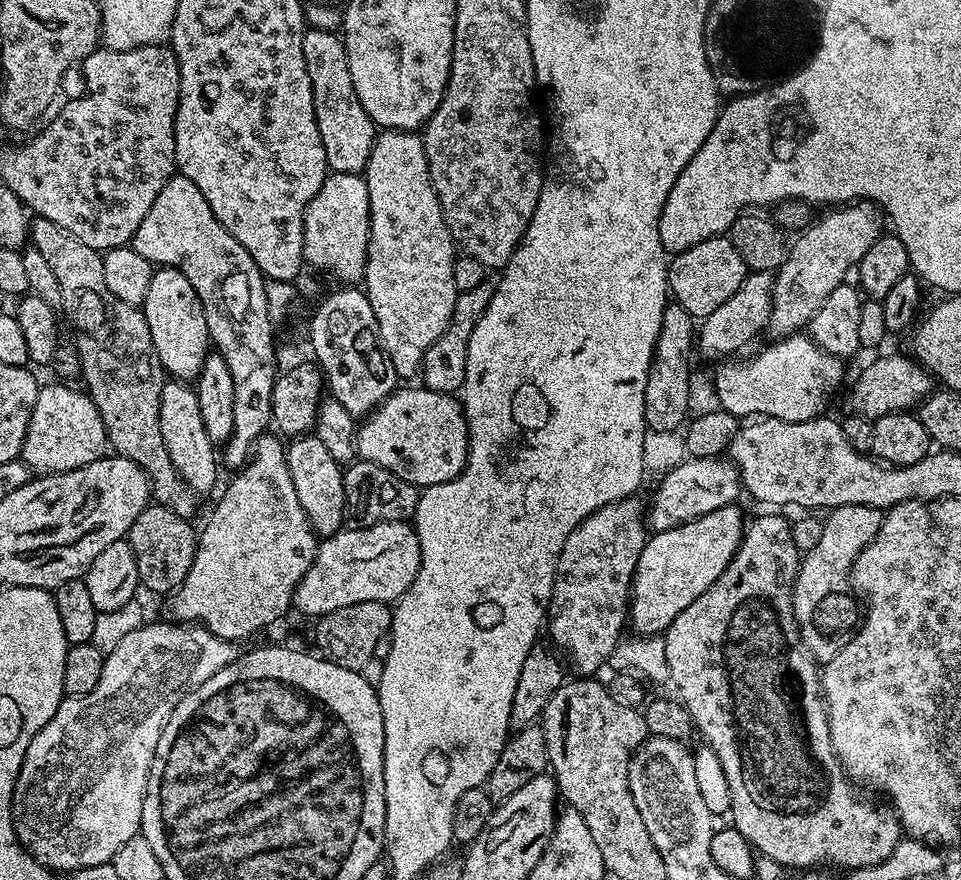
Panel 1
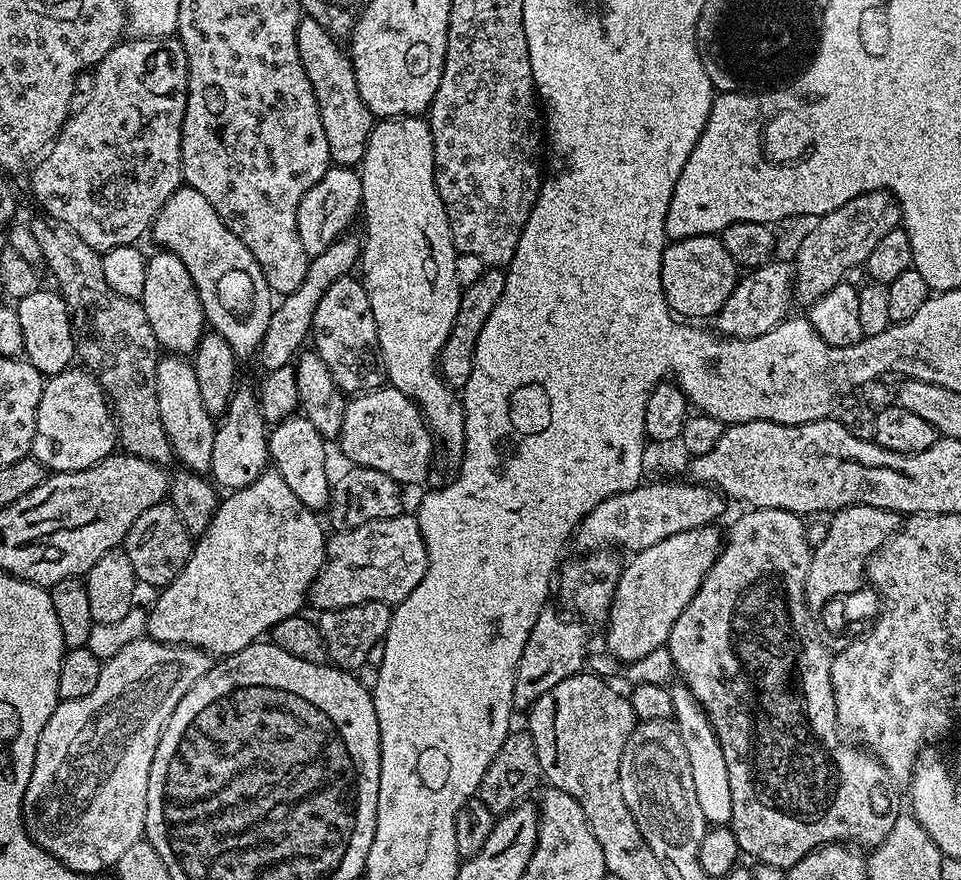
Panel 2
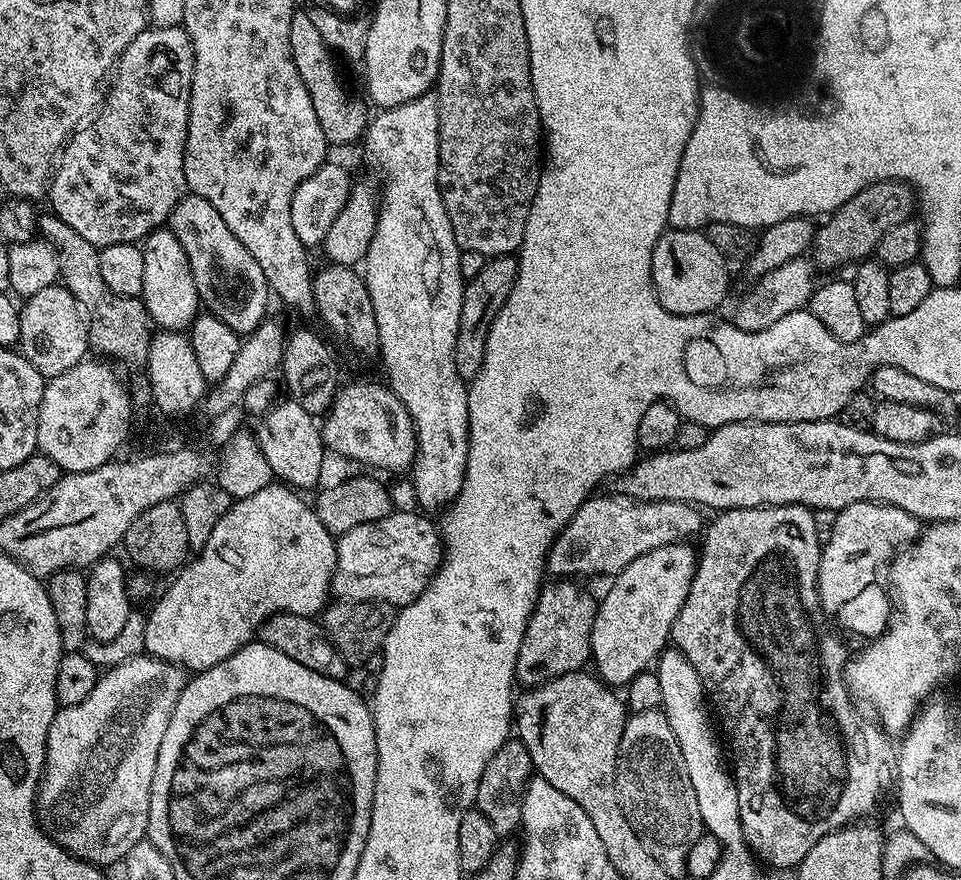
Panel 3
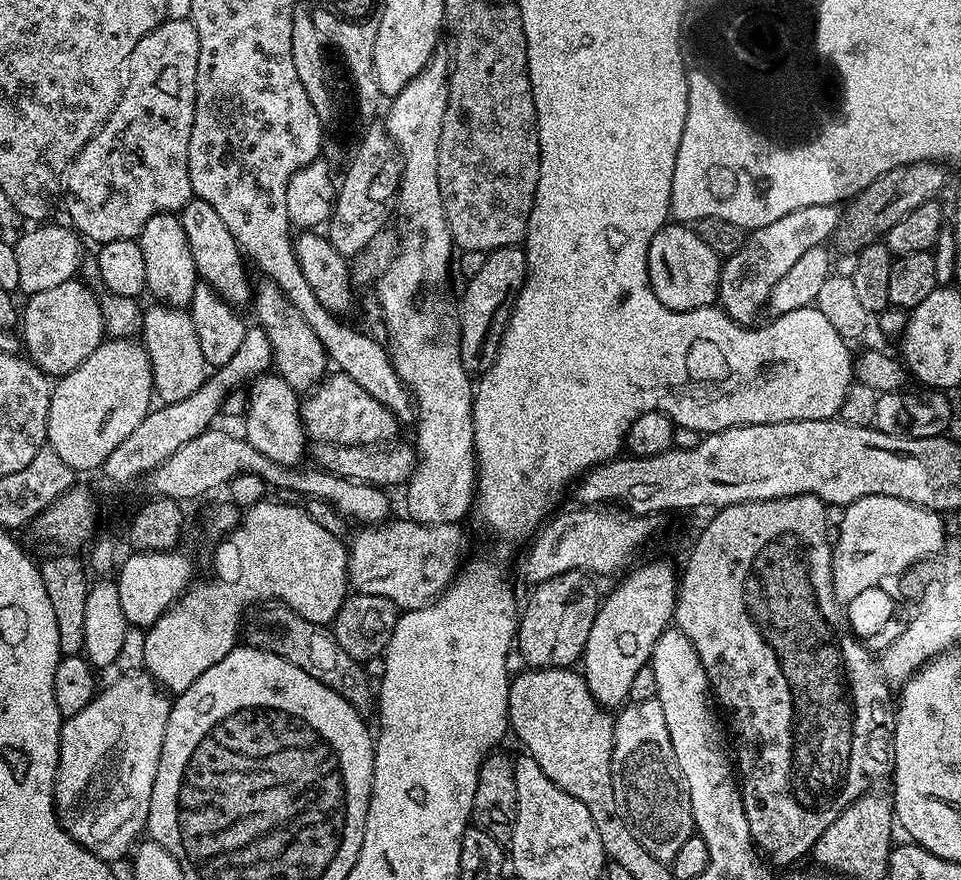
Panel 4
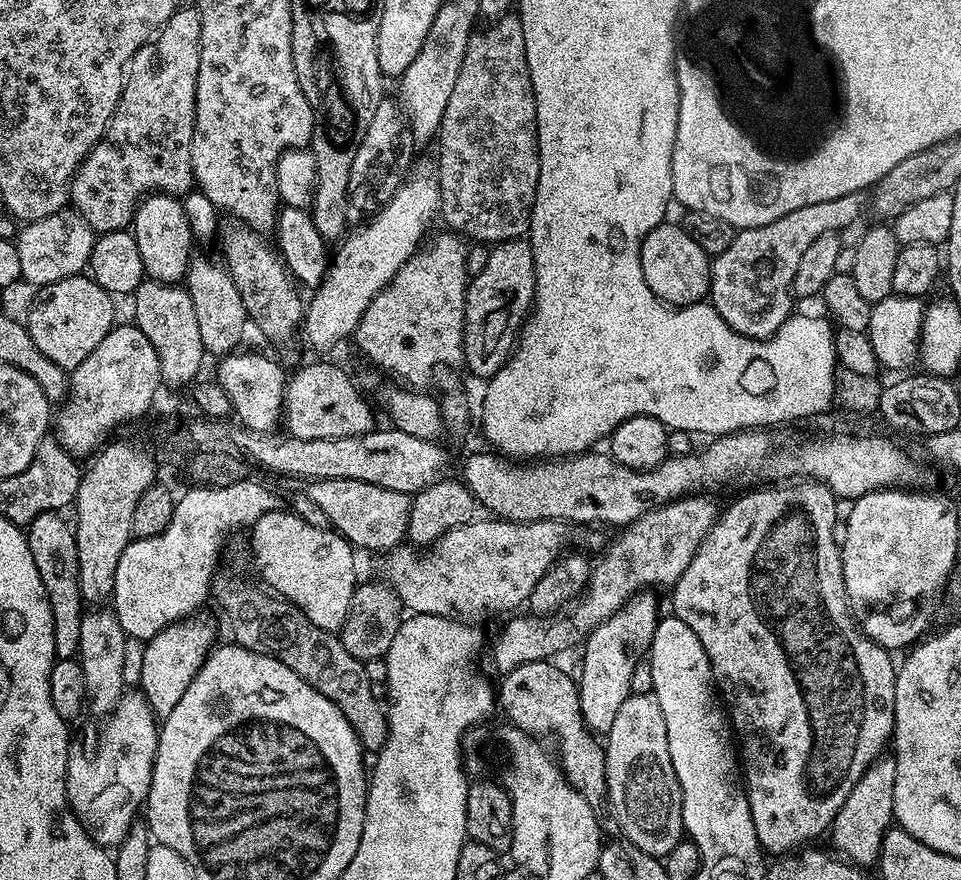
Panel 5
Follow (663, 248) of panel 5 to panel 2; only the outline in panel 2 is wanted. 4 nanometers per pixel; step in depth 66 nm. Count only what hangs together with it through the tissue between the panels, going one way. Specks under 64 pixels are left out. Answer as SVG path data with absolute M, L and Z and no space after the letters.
M701 234L687 236L684 240L674 240L665 247L662 254L662 290L669 308L677 317L687 318L692 322L703 321L700 320L703 316L715 317L722 310L726 298L730 298L737 279L738 265L734 258L730 258L730 254L726 254L726 246L722 246L719 235Z

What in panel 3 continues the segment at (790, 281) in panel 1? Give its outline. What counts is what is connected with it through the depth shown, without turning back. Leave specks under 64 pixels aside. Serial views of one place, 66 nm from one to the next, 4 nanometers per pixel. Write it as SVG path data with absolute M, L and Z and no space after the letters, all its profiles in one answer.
M885 178L877 184L866 186L861 192L854 192L842 207L835 209L823 221L825 224L821 228L819 225L815 229L815 263L821 269L839 270L843 264L855 264L869 259L875 253L878 242L882 242L882 234L913 215L912 204L914 208L913 185L899 178Z

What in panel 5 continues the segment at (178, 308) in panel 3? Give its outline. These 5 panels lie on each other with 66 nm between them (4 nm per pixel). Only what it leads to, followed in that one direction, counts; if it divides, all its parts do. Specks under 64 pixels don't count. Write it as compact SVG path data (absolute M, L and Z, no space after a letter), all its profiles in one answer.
M149 194L140 202L130 231L138 242L142 254L145 277L163 284L180 284L187 277L188 264L194 255L192 227L184 213L184 205L175 196Z

